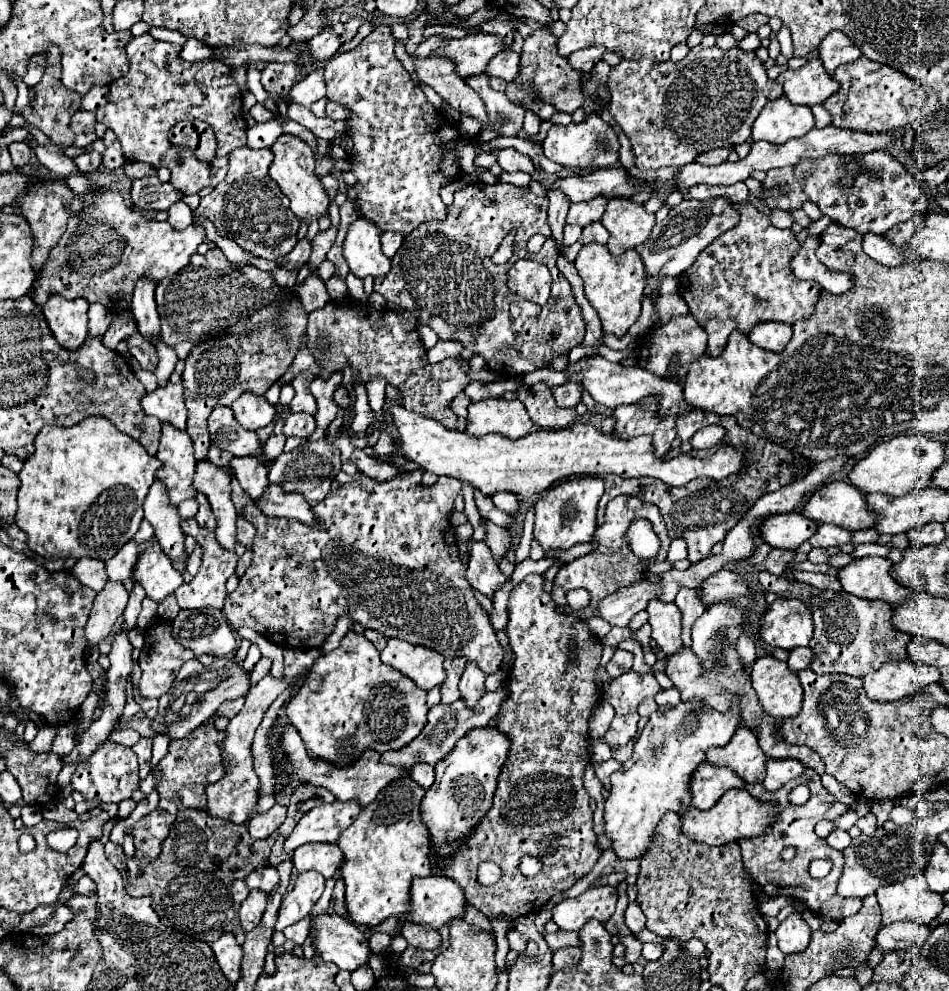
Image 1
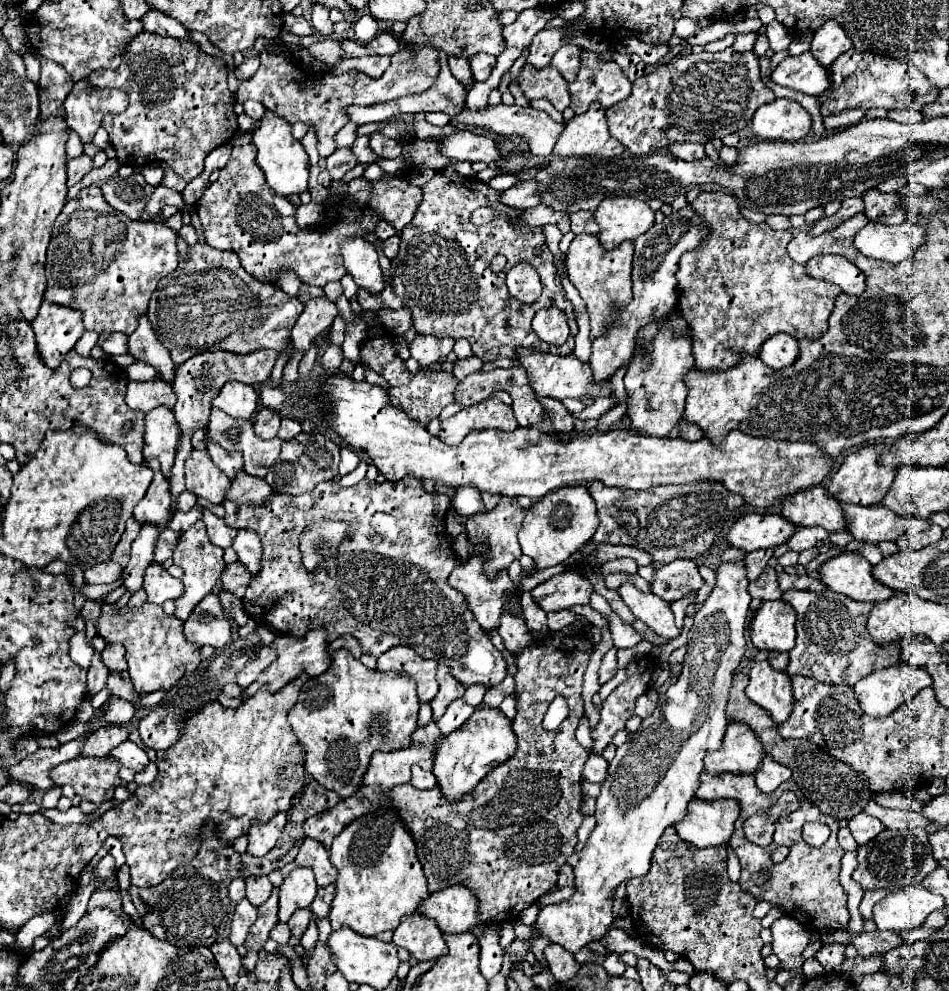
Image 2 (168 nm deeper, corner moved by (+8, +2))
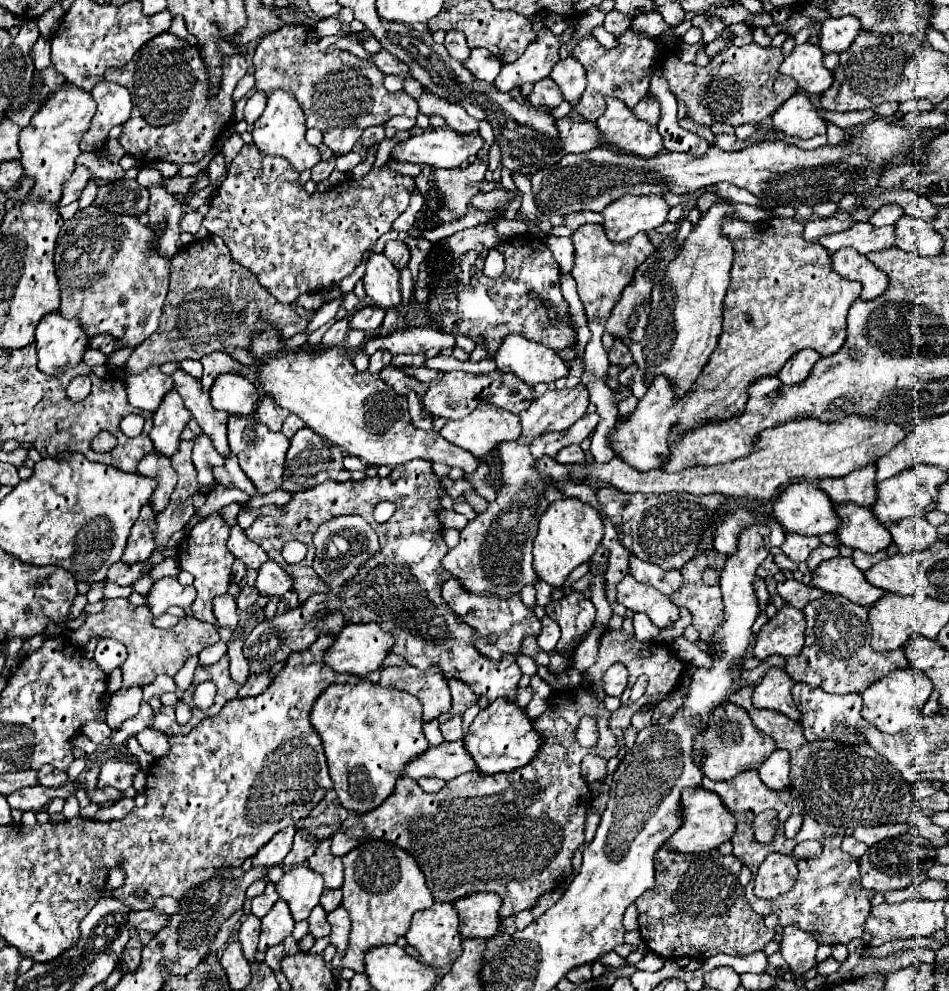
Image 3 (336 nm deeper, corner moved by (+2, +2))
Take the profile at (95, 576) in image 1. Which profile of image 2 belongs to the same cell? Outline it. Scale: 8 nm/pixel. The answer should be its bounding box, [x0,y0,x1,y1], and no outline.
[85,561,123,585]

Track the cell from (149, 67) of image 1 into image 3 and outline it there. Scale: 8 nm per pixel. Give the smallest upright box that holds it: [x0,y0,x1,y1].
[105,33,249,163]

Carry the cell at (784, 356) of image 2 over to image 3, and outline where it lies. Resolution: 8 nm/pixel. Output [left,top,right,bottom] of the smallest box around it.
[779,349,819,385]

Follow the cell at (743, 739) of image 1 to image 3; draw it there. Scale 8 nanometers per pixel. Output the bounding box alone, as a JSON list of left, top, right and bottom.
[695,701,777,781]

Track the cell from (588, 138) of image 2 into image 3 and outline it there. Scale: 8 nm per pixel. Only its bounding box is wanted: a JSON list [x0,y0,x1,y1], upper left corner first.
[595,99,663,157]

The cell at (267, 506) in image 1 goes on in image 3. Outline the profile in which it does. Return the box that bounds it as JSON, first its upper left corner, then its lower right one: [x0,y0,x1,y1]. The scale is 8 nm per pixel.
[213,453,257,495]

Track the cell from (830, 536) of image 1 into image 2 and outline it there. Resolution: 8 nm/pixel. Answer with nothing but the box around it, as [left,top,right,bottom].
[787,527,827,553]

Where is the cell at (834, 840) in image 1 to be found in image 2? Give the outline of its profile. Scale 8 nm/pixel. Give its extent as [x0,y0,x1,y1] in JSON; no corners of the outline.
[839,827,859,851]

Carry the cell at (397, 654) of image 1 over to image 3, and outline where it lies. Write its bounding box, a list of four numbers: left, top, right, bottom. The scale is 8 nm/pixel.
[379,663,451,721]

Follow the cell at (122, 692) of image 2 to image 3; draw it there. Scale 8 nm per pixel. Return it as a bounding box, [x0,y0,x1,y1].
[143,675,177,701]

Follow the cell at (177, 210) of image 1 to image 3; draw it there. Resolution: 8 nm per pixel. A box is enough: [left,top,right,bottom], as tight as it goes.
[181,211,203,233]

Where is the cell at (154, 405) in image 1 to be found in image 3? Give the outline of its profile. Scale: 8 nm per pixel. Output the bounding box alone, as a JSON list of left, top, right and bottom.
[125,367,173,413]

